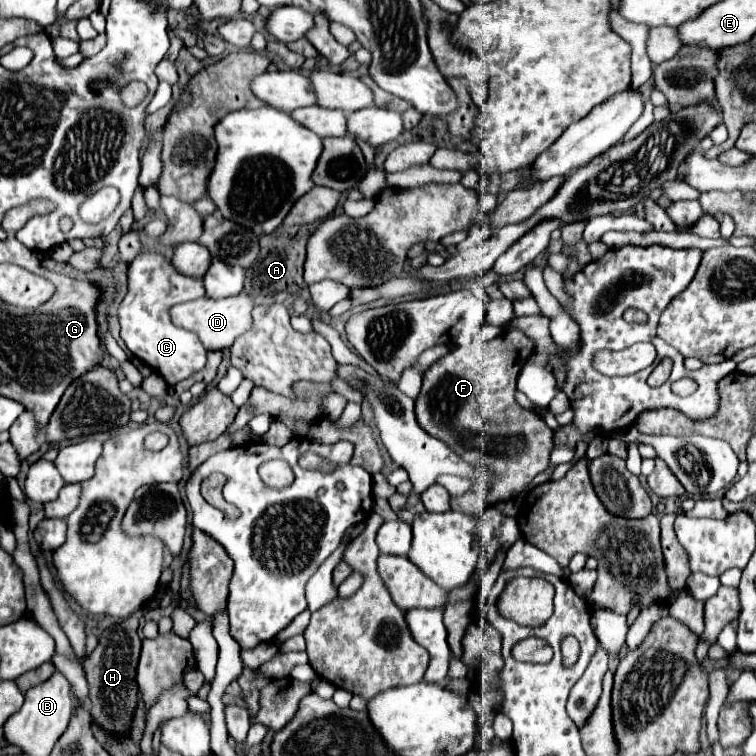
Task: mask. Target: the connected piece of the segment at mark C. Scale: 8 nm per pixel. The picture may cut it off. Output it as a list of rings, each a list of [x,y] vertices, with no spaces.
[[[142,251],[128,265],[128,291],[118,307],[120,313],[120,337],[126,347],[140,361],[148,363],[168,385],[198,373],[206,365],[206,349],[198,335],[180,327],[174,327],[170,309],[178,303],[204,297],[202,279],[192,279],[174,269],[174,265],[160,251]]]

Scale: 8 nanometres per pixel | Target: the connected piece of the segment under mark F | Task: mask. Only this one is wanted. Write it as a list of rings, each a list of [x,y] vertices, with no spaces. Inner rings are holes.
[[[512,329],[492,341],[456,347],[424,373],[416,399],[418,425],[428,435],[448,443],[464,461],[488,467],[498,477],[486,495],[464,493],[452,499],[452,511],[480,515],[490,503],[510,501],[550,465],[552,429],[540,415],[520,407],[516,401],[516,377],[530,359],[532,347],[532,339]]]

